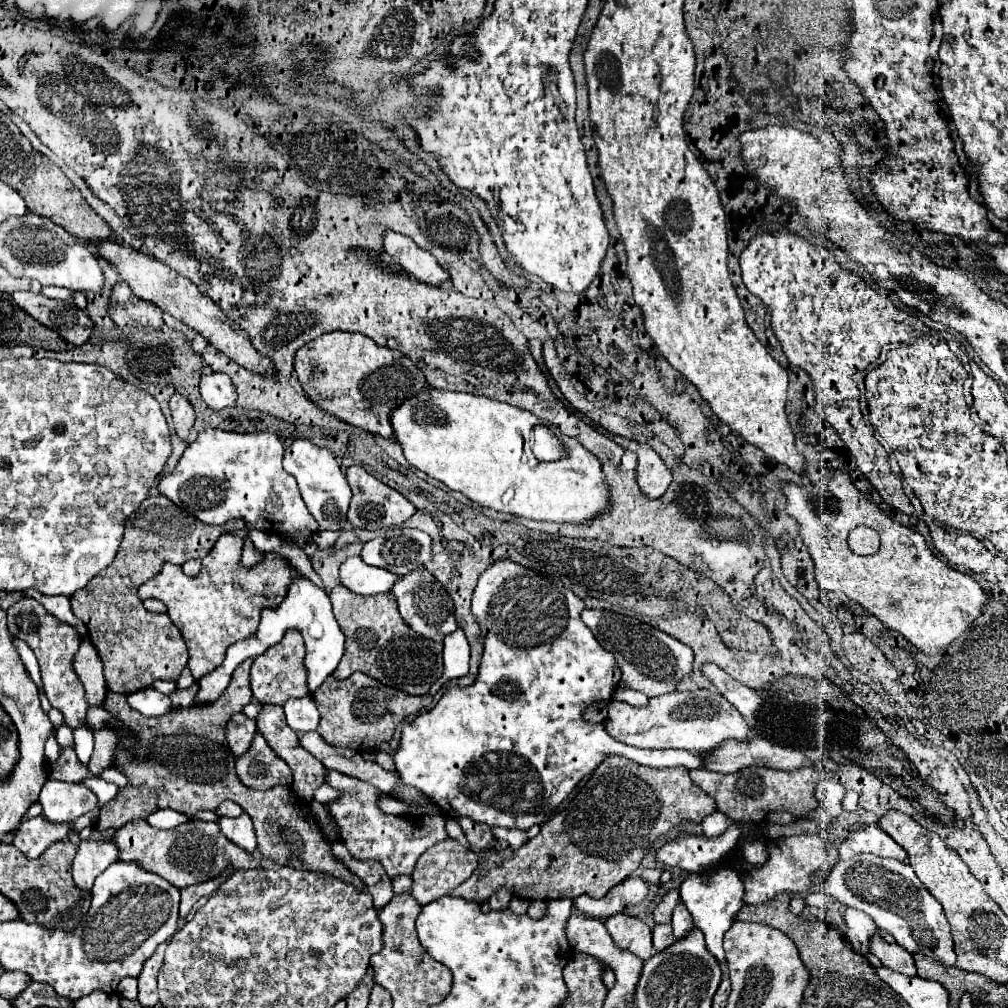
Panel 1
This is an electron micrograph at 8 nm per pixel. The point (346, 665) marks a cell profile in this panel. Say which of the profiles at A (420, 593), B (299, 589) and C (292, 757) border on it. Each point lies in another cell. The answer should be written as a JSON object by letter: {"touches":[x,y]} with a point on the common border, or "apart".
{"A":{"touches":[409,625]},"B":{"touches":[341,631]},"C":"apart"}

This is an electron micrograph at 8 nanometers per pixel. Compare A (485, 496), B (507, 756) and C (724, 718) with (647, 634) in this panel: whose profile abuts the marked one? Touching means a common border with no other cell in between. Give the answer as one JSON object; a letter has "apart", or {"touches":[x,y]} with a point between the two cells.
{"A":"apart","B":{"touches":[601,645]},"C":{"touches":[662,694]}}

